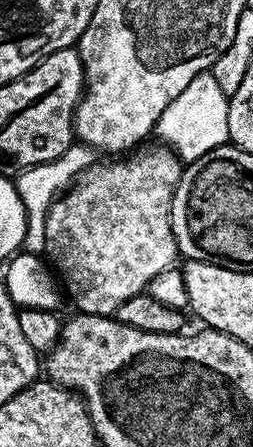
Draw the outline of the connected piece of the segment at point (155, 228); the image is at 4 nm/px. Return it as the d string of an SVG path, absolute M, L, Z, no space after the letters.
M156 143L153 149L144 148L137 148L119 159L104 159L108 161L83 169L52 202L48 212L43 256L58 274L63 288L68 288L73 303L77 305L75 308L81 313L112 317L116 310L134 299L134 295L145 292L154 275L173 268L175 261L172 260L177 260L178 250L172 234L172 196L180 181L182 162L171 148L163 144Z

